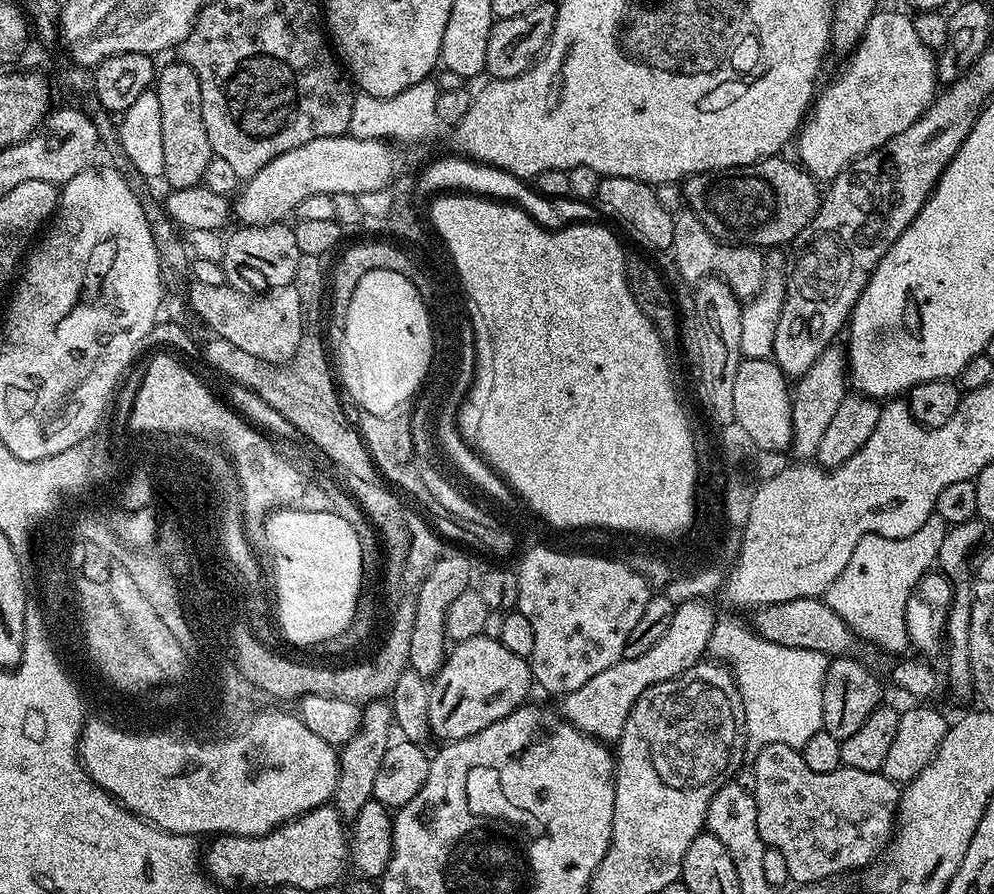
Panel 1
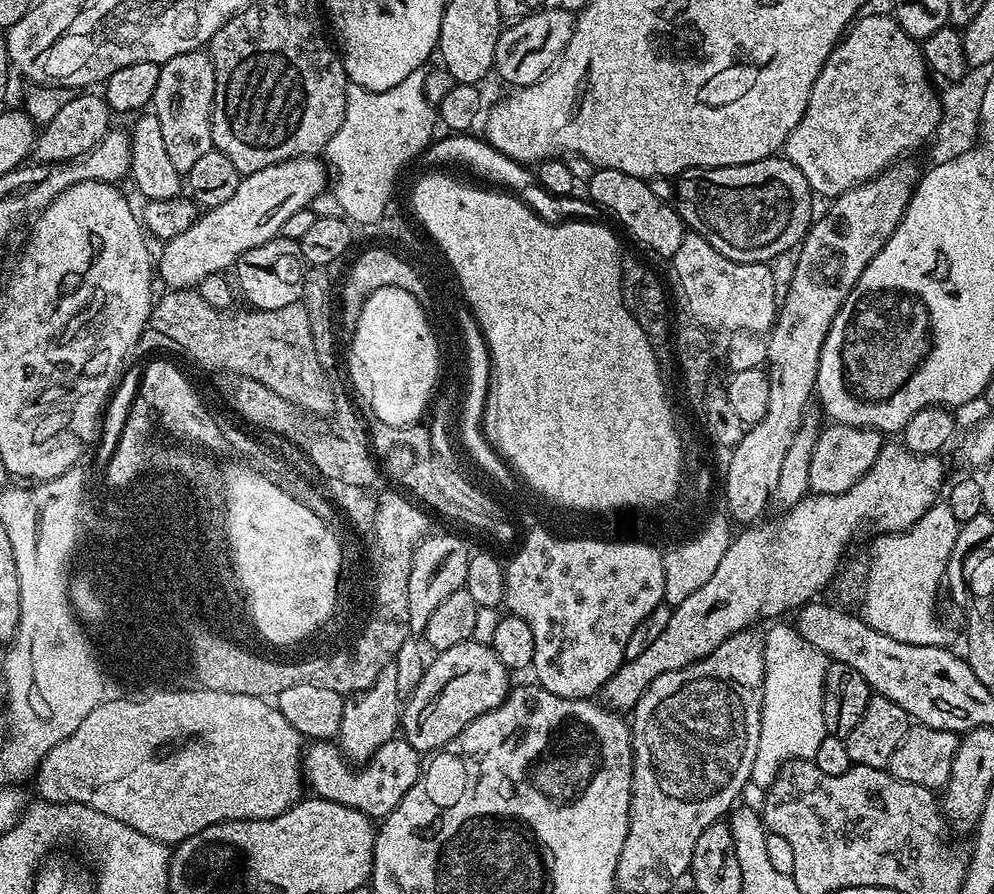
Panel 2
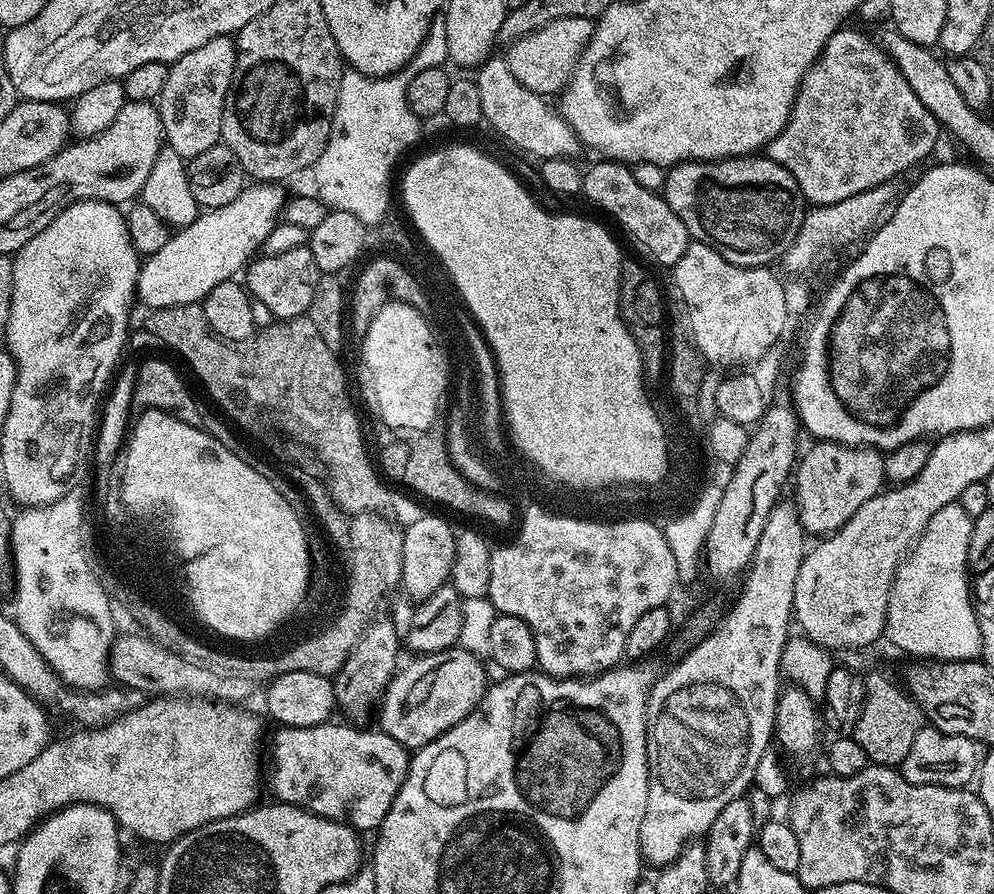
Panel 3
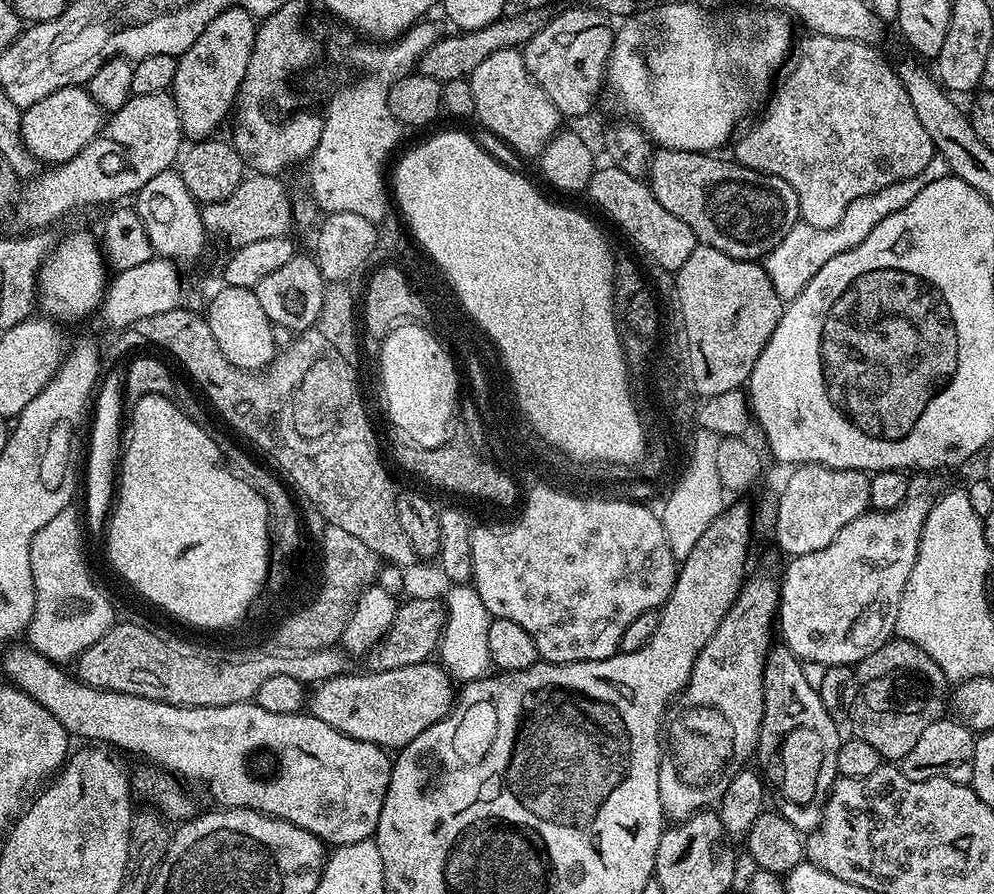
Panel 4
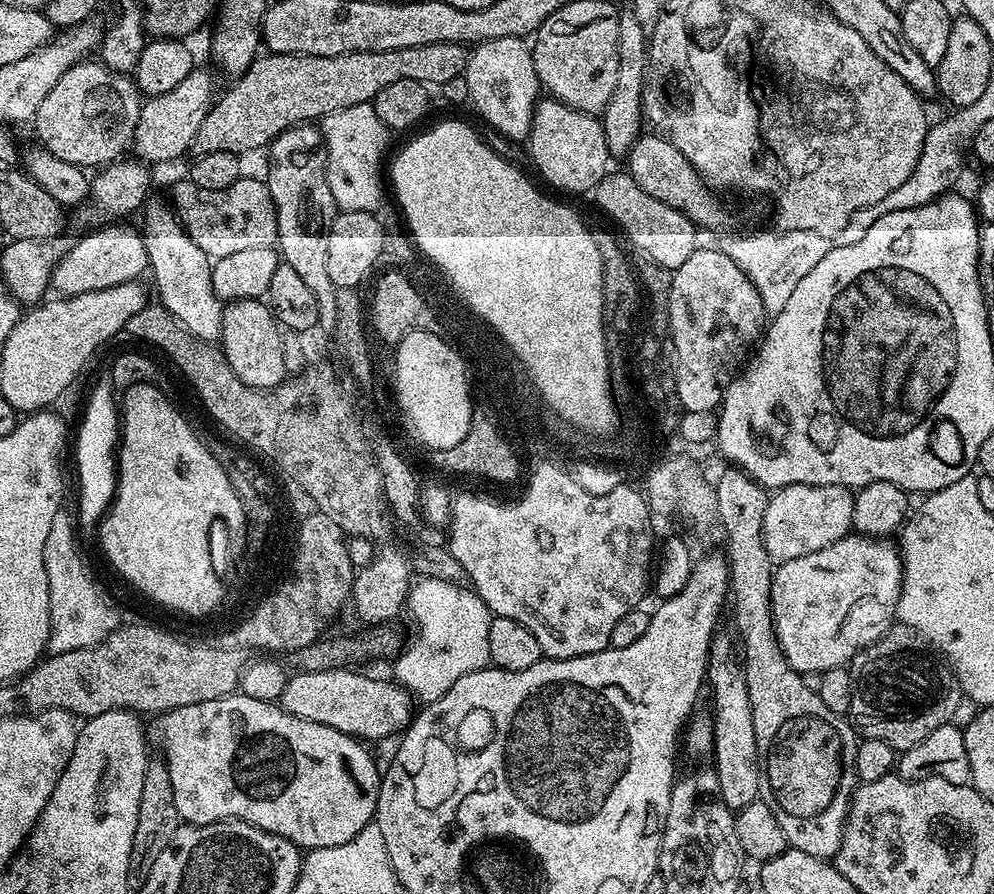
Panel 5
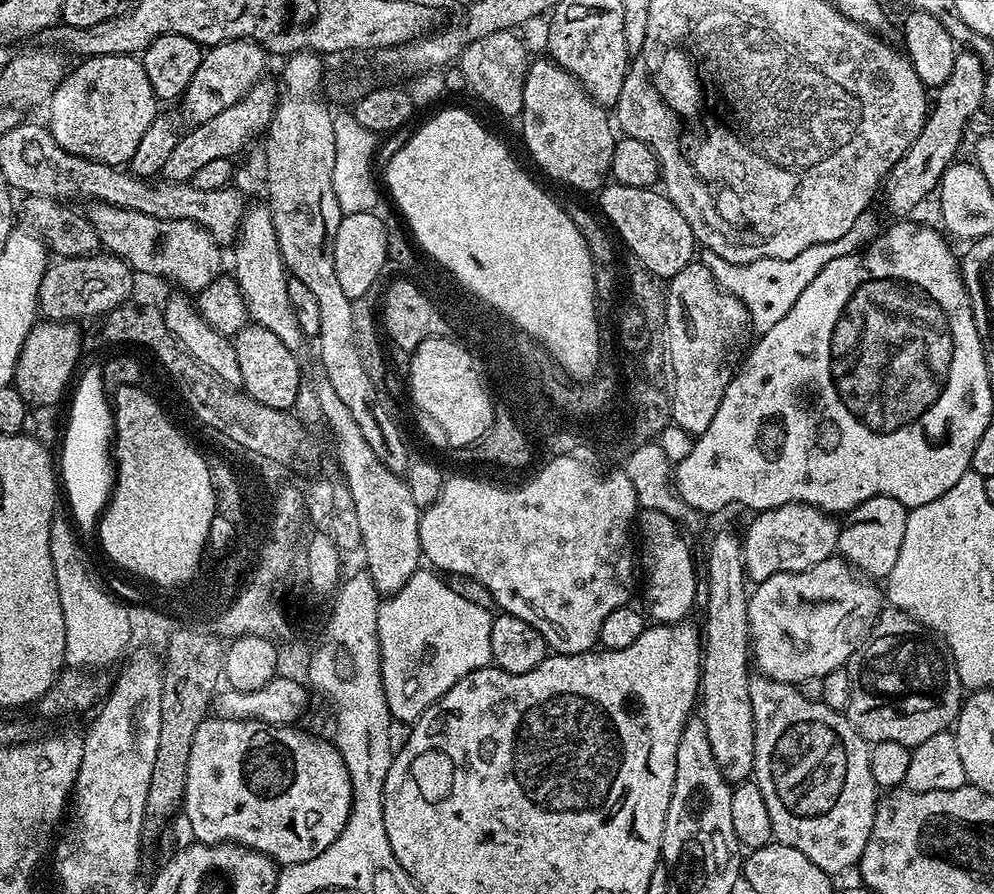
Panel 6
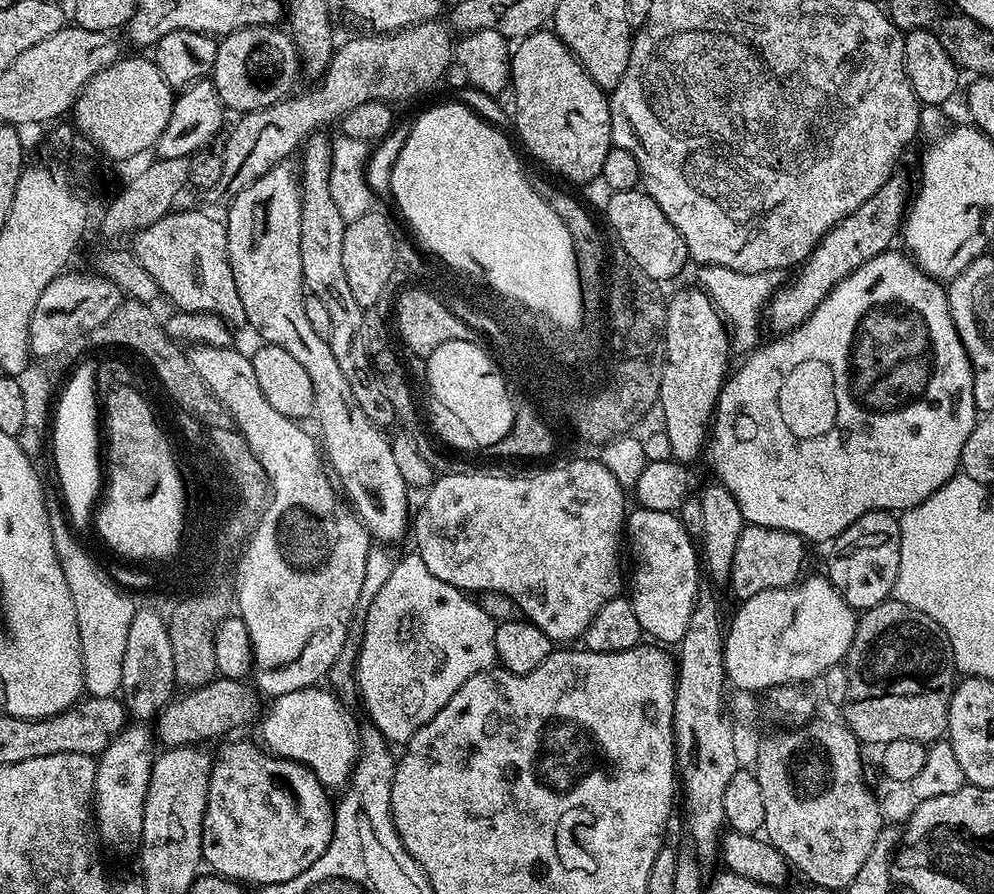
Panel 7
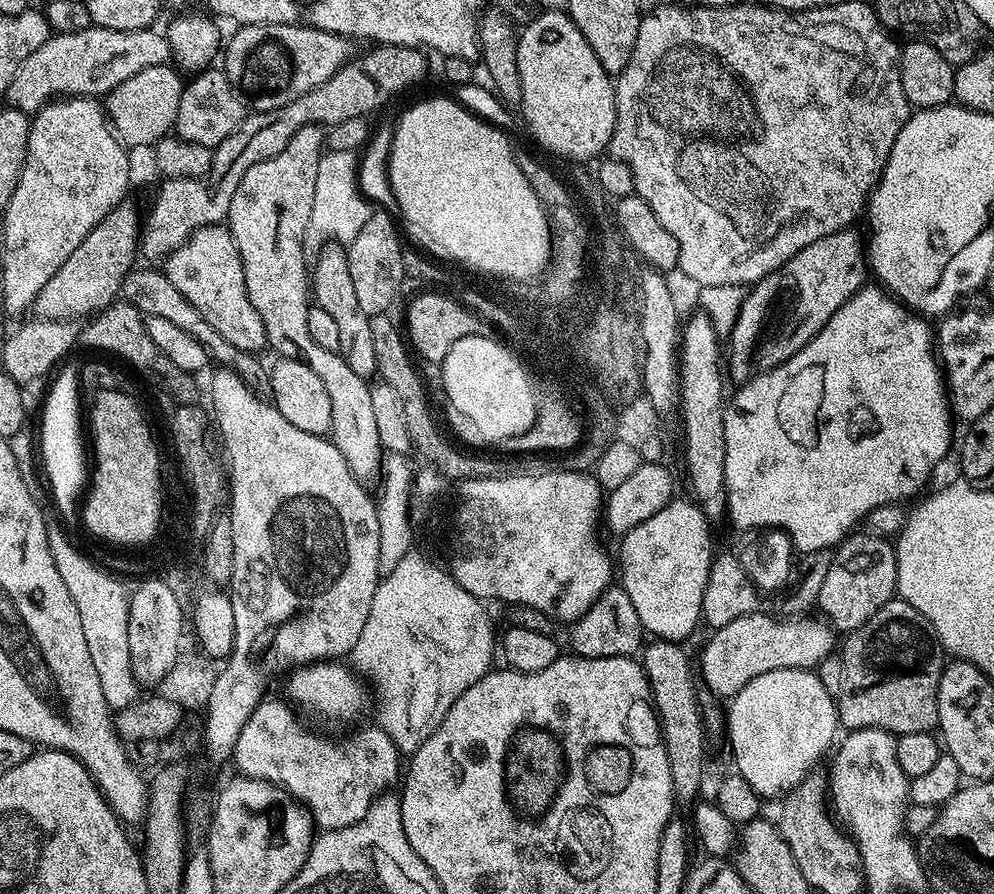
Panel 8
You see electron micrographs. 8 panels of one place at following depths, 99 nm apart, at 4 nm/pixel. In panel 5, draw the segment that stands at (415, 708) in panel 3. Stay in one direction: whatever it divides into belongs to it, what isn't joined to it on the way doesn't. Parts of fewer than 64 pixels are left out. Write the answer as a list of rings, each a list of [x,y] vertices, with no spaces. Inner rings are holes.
[[[351,667],[331,668],[317,672],[297,671],[289,675],[282,690],[279,703],[290,714],[306,718],[306,722],[318,722],[330,726],[347,736],[354,736],[361,742],[384,740],[387,736],[403,733],[414,719],[414,697],[412,693],[388,680],[375,680],[363,676]]]

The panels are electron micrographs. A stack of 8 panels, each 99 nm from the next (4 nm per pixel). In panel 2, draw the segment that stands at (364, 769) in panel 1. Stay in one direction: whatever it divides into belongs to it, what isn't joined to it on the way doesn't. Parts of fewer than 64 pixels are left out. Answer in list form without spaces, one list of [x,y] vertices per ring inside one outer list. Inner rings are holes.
[[[393,663],[382,666],[382,674],[365,692],[353,692],[342,706],[342,726],[338,747],[353,765],[368,761],[379,747],[397,739],[402,724],[402,695],[397,687],[397,671]]]

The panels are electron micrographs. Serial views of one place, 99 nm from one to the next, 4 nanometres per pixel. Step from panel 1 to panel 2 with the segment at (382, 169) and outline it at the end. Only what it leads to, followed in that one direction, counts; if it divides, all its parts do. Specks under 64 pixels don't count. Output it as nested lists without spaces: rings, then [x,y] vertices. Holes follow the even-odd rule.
[[[292,156],[290,159],[278,162],[274,166],[266,166],[257,172],[247,173],[247,175],[241,179],[238,190],[234,190],[234,195],[232,195],[231,198],[226,198],[226,202],[222,202],[222,206],[214,206],[213,208],[207,209],[207,211],[205,211],[203,214],[197,215],[196,221],[190,226],[190,230],[182,230],[182,234],[178,234],[175,236],[175,238],[167,241],[167,243],[161,247],[164,249],[161,250],[160,256],[158,252],[159,283],[161,280],[161,282],[165,284],[163,287],[168,290],[174,288],[196,288],[202,282],[202,278],[206,278],[210,274],[214,274],[215,272],[219,272],[221,274],[227,273],[229,269],[235,265],[237,256],[242,255],[242,253],[246,250],[254,250],[254,246],[262,246],[262,242],[266,242],[267,240],[275,240],[277,236],[281,235],[284,230],[286,218],[290,218],[290,214],[298,214],[298,210],[309,207],[311,201],[322,194],[329,187],[329,184],[329,169],[326,167],[325,161],[317,158],[316,156]]]

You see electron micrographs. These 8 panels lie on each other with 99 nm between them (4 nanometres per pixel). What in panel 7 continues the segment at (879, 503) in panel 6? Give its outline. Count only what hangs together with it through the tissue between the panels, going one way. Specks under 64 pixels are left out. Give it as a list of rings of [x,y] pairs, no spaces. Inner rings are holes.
[[[868,512],[858,518],[858,522],[851,524],[841,536],[837,536],[831,548],[832,561],[828,564],[826,575],[853,610],[873,608],[893,595],[900,561],[900,521],[893,513]]]

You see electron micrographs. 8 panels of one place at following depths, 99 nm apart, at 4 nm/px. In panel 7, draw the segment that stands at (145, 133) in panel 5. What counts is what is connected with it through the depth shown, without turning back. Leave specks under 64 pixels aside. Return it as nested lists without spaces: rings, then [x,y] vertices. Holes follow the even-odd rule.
[[[263,24],[232,32],[217,43],[210,79],[225,109],[232,111],[233,108],[236,114],[243,114],[260,112],[280,100],[289,99],[294,92],[292,87],[296,84],[296,75],[301,75],[301,72],[300,56],[296,53],[296,43],[293,42],[291,35],[283,27]]]

